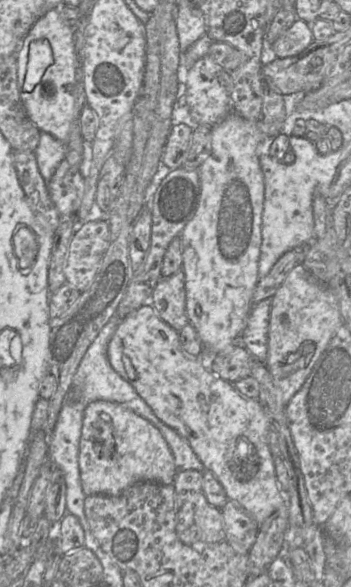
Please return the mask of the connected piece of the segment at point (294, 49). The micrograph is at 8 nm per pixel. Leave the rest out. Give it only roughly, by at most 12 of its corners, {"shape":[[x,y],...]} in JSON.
{"shape":[[297,19],[276,39],[277,58],[293,57],[313,41],[311,24]]}

